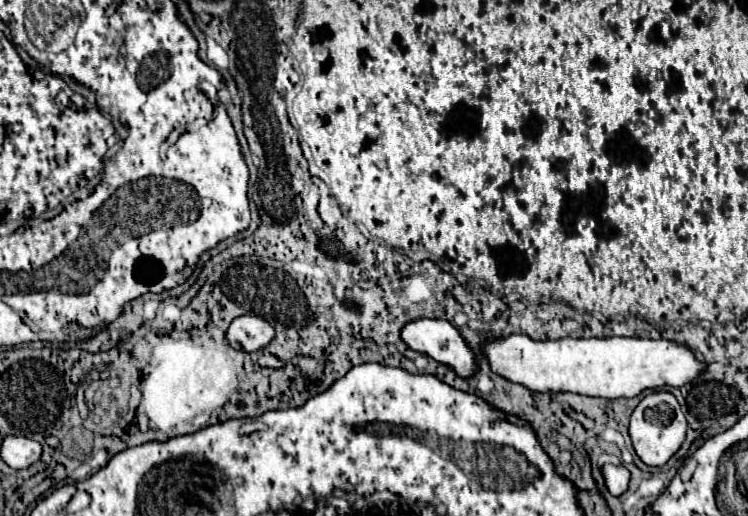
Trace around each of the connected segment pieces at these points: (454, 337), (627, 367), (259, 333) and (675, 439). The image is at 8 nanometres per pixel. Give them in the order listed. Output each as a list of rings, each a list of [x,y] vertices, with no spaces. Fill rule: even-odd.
[[[422,318],[422,320],[410,322],[402,330],[402,340],[412,350],[422,352],[422,354],[428,354],[436,362],[450,366],[460,378],[466,378],[468,380],[468,378],[472,378],[472,376],[478,374],[478,368],[480,366],[478,366],[476,354],[472,352],[472,348],[468,346],[468,342],[462,338],[462,334],[448,320],[428,320],[428,318]]]
[[[512,334],[502,340],[486,342],[484,350],[494,372],[500,372],[506,380],[518,382],[530,390],[576,392],[582,396],[602,398],[632,398],[646,388],[688,384],[706,368],[704,362],[694,358],[694,352],[688,346],[668,340],[562,338],[542,342],[522,334]]]
[[[240,316],[230,324],[226,336],[232,348],[256,352],[260,348],[266,348],[274,340],[276,330],[268,320],[260,316]]]
[[[650,392],[634,408],[629,422],[629,435],[638,458],[648,466],[664,466],[682,446],[686,436],[686,416],[670,392]]]

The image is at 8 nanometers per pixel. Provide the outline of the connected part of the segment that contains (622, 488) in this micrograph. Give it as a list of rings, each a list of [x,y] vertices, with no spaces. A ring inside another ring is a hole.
[[[604,464],[602,476],[604,476],[604,484],[612,496],[620,496],[622,492],[626,492],[630,472],[622,464]]]

